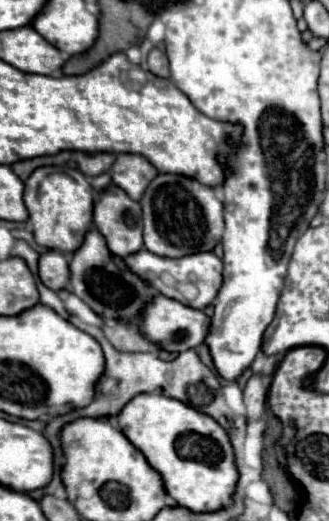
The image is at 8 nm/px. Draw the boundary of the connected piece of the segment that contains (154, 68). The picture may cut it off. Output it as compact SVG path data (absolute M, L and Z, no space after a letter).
M153 49L149 53L149 59L147 59L147 65L149 65L149 71L153 75L159 75L163 79L169 79L169 61L167 61L167 55L161 51L161 49Z

